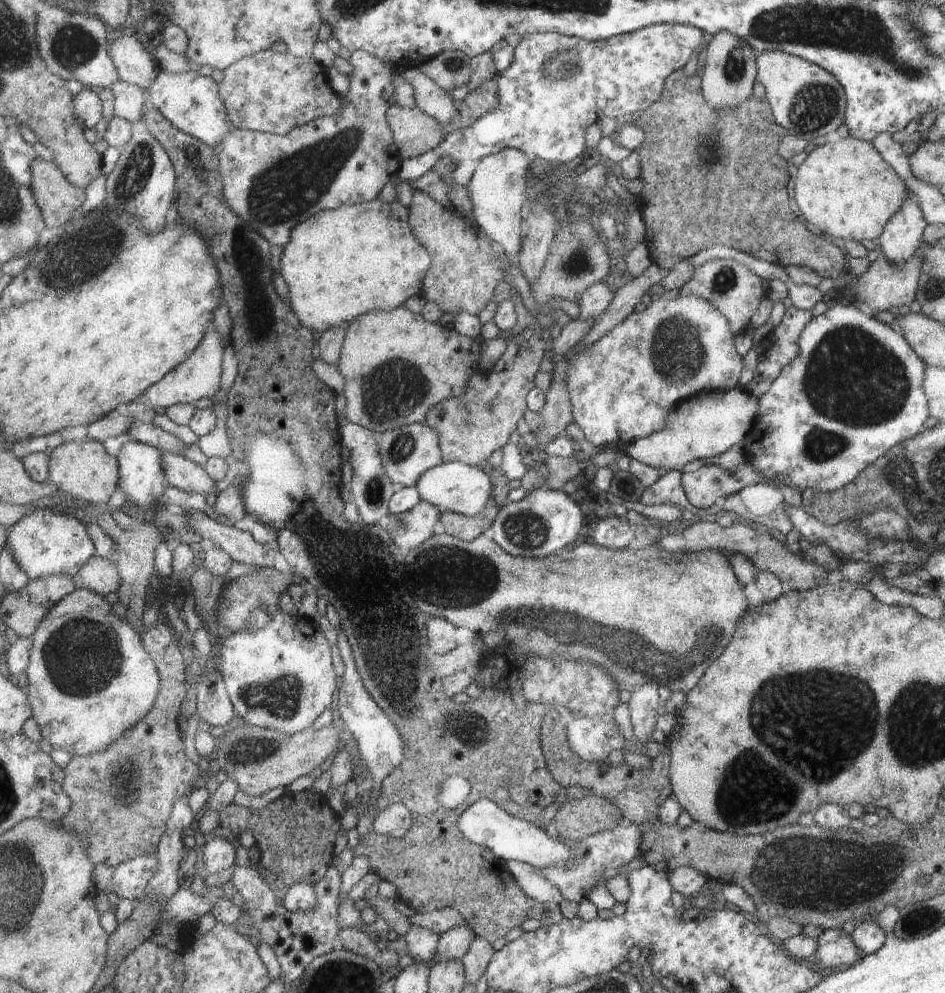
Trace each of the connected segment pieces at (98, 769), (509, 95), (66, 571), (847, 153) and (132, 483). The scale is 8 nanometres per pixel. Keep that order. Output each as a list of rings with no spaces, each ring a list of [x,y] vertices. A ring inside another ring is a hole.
[[[161,620],[142,636],[162,678],[156,705],[143,721],[113,740],[103,752],[72,755],[64,769],[64,789],[72,798],[72,809],[64,816],[63,826],[75,828],[82,836],[93,862],[114,867],[143,853],[156,852],[160,838],[169,829],[167,820],[173,806],[185,795],[189,797],[195,790],[193,782],[199,776],[202,780],[207,776],[198,762],[189,758],[189,746],[185,746],[181,730],[174,721],[187,696],[186,658]]]
[[[659,23],[647,28],[636,30],[629,34],[612,36],[604,41],[588,41],[579,37],[562,35],[559,33],[537,33],[522,36],[520,43],[514,48],[511,66],[497,76],[498,93],[500,98],[497,110],[486,114],[467,128],[449,128],[443,142],[415,158],[402,160],[401,170],[397,172],[398,180],[413,181],[434,166],[439,160],[453,163],[467,162],[467,160],[481,160],[500,153],[505,149],[519,149],[531,157],[549,162],[571,162],[585,156],[587,148],[587,129],[598,123],[601,118],[627,118],[631,114],[646,111],[652,104],[659,101],[664,93],[664,84],[673,73],[685,68],[695,52],[702,52],[707,48],[712,36],[705,36],[704,31],[697,27],[683,23]],[[559,52],[569,52],[569,56],[577,54],[577,68],[579,70],[571,76],[557,79],[549,74],[546,60]]]
[[[49,508],[37,509],[6,531],[7,548],[13,553],[17,564],[29,575],[30,580],[53,575],[67,575],[73,579],[82,566],[97,556],[96,544],[88,528],[77,518],[55,514]]]
[[[840,138],[813,148],[797,168],[795,204],[809,227],[824,237],[843,241],[875,240],[905,198],[905,182],[881,158],[869,141]]]
[[[133,440],[125,444],[117,459],[120,462],[120,488],[127,498],[126,502],[146,509],[156,508],[162,503],[164,492],[169,486],[162,463],[162,454],[161,449],[139,441]]]

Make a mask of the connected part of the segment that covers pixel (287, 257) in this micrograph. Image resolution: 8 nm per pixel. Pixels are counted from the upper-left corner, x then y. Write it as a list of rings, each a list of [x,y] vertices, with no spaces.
[[[377,198],[363,204],[343,205],[337,210],[324,210],[306,221],[300,222],[299,225],[293,228],[291,240],[283,247],[280,266],[281,274],[288,286],[289,303],[292,309],[297,312],[297,316],[301,318],[301,322],[305,324],[305,327],[324,333],[333,327],[341,327],[347,330],[353,320],[357,320],[361,314],[365,314],[369,310],[395,310],[395,308],[403,306],[411,296],[423,295],[424,280],[432,268],[432,254],[429,254],[426,246],[413,234],[410,225],[410,208],[405,208],[398,201],[386,203]]]

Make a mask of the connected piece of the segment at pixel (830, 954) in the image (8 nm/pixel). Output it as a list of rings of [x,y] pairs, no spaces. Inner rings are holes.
[[[842,927],[823,931],[817,938],[814,957],[817,967],[823,973],[841,970],[854,965],[860,958],[860,950]]]

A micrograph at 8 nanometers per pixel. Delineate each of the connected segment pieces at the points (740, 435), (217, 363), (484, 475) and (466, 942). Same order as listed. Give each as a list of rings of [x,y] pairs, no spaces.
[[[739,386],[728,391],[701,391],[671,409],[664,428],[627,443],[620,449],[631,459],[652,468],[684,471],[694,460],[721,454],[731,445],[748,440],[749,433],[755,427],[757,409],[757,398]]]
[[[215,328],[211,332],[205,333],[199,348],[196,348],[196,351],[187,360],[174,368],[163,380],[151,386],[140,400],[151,404],[154,412],[158,412],[179,403],[197,402],[201,398],[215,398],[221,388],[223,348],[226,345],[227,343],[223,342],[223,338],[219,336],[219,332]]]
[[[449,461],[428,470],[416,484],[423,501],[429,501],[438,506],[442,512],[451,511],[470,517],[483,512],[488,500],[493,496],[494,484],[492,478],[483,466],[474,467],[461,461]]]
[[[468,925],[451,929],[441,935],[436,955],[427,962],[431,969],[439,961],[462,960],[470,949],[476,934]]]

